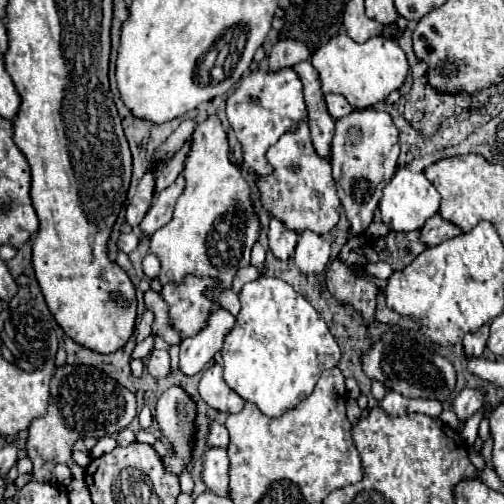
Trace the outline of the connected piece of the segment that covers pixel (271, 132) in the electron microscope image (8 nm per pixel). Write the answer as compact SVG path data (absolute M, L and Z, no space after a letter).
M282 69L278 73L254 71L242 77L236 91L226 101L226 115L236 139L242 145L244 163L258 175L272 173L272 167L266 161L266 149L274 145L286 131L294 129L294 125L306 115L298 73L294 69Z

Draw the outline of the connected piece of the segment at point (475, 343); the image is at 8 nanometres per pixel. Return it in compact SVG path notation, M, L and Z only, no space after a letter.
M488 325L480 327L476 333L468 333L462 341L462 349L466 357L482 357L484 349L486 349L486 341L488 341Z

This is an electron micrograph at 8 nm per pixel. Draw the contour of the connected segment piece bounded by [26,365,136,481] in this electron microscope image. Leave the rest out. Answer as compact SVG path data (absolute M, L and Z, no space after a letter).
M64 365L58 367L52 381L50 381L50 403L48 403L48 413L44 417L38 417L30 423L28 427L28 441L26 441L26 453L34 465L32 469L32 481L50 481L52 479L52 469L58 463L68 463L72 471L72 477L76 471L82 471L84 477L85 470L72 460L72 445L78 439L84 437L106 437L106 435L116 435L118 431L122 431L126 425L130 425L130 421L136 415L136 397L132 391L128 391L126 387L122 387L120 383L116 383L112 377L104 375L100 369L96 367L88 367L88 365Z

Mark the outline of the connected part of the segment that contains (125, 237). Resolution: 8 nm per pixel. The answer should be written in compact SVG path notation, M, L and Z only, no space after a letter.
M122 233L120 239L118 239L118 247L120 247L122 253L130 255L138 247L138 241L140 241L138 233Z

